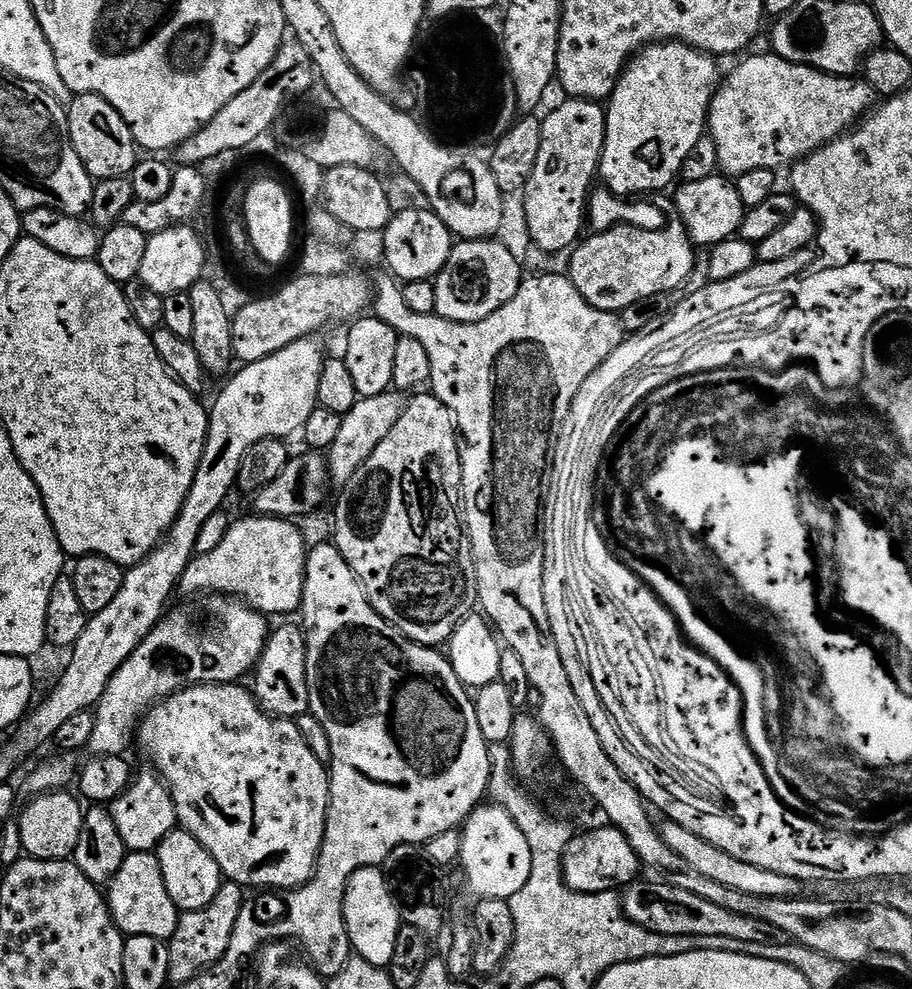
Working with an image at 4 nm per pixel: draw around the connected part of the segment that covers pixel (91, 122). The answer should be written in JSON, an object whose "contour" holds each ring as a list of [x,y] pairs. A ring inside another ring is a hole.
{"contour":[[[77,95],[67,105],[68,133],[74,150],[78,150],[78,158],[86,166],[86,170],[92,175],[93,181],[118,180],[131,177],[138,163],[138,145],[130,126],[106,102],[106,98],[98,98],[94,95]]]}

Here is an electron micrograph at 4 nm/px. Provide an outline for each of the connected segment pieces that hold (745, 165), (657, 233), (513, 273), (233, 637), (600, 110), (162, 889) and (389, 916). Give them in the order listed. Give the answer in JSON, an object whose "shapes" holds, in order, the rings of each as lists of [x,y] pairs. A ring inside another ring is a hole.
{"shapes":[[[[767,55],[752,56],[729,76],[727,73],[708,111],[707,131],[716,147],[719,171],[732,178],[759,168],[795,164],[831,140],[839,140],[873,107],[872,87],[863,78],[831,76],[806,64]]],[[[678,218],[669,219],[665,227],[658,230],[619,224],[590,236],[588,241],[585,239],[571,249],[572,261],[566,272],[578,294],[582,294],[590,306],[603,312],[619,314],[625,308],[634,306],[634,302],[642,302],[642,298],[673,292],[686,282],[696,265],[693,242]]],[[[496,238],[460,240],[453,247],[446,266],[434,280],[436,287],[435,315],[450,322],[473,324],[474,322],[482,322],[482,318],[490,318],[490,314],[494,314],[494,310],[506,306],[506,302],[510,302],[510,298],[514,298],[514,294],[520,289],[522,279],[520,264],[516,261],[515,254],[506,245],[499,244],[498,241],[499,239]]],[[[216,594],[201,600],[204,601],[193,608],[184,608],[181,612],[169,611],[151,634],[136,647],[134,655],[144,656],[144,660],[148,660],[148,652],[156,652],[156,648],[160,648],[163,655],[165,652],[176,652],[176,656],[184,656],[184,680],[209,680],[211,684],[235,684],[243,681],[243,676],[255,669],[260,662],[260,655],[268,647],[269,621],[255,608],[250,608],[235,598]]],[[[575,98],[565,99],[565,104],[560,104],[548,117],[542,120],[542,150],[538,150],[538,162],[534,162],[534,174],[530,174],[530,182],[525,186],[522,199],[524,199],[524,220],[528,223],[528,232],[532,235],[532,240],[544,252],[564,252],[567,253],[581,239],[580,231],[586,228],[586,209],[589,202],[590,193],[593,191],[595,181],[598,176],[600,166],[600,155],[604,149],[604,135],[606,134],[606,108],[603,103],[594,100],[578,100]]],[[[128,852],[118,874],[107,885],[106,899],[112,920],[125,937],[145,936],[165,942],[171,940],[176,929],[178,910],[166,890],[162,866],[153,853]]],[[[363,868],[348,879],[344,895],[344,921],[353,953],[376,968],[387,969],[394,958],[402,917],[400,906],[392,897],[388,876],[382,873],[380,868]]]]}

